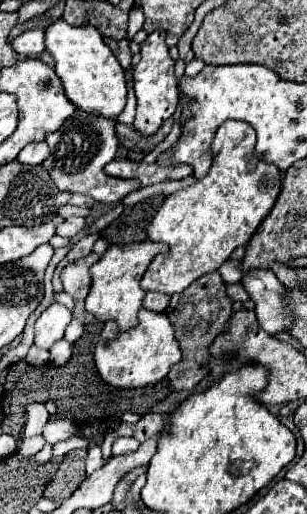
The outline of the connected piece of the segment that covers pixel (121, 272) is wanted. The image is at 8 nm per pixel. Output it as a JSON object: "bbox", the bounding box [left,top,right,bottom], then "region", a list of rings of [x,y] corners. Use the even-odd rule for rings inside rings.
{"bbox":[85,243,169,331],"region":[[[133,243],[133,245],[111,245],[107,253],[91,267],[93,285],[85,299],[85,307],[89,313],[93,313],[99,321],[115,319],[119,323],[119,331],[127,331],[129,327],[137,325],[137,311],[141,309],[141,303],[145,297],[145,291],[139,287],[139,281],[143,273],[147,271],[149,263],[159,253],[167,253],[169,245],[165,243]]]}

